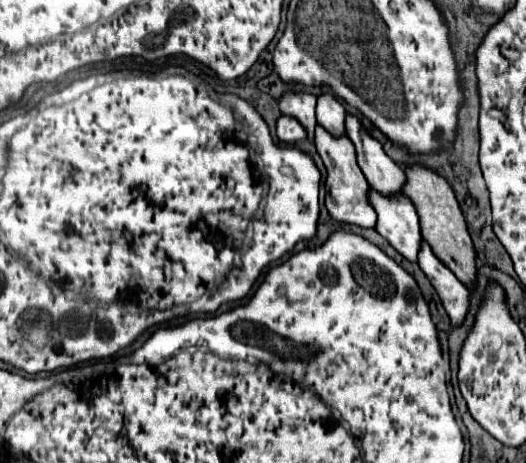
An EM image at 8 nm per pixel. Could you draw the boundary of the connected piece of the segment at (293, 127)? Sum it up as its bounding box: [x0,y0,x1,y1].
[277,115,305,143]

